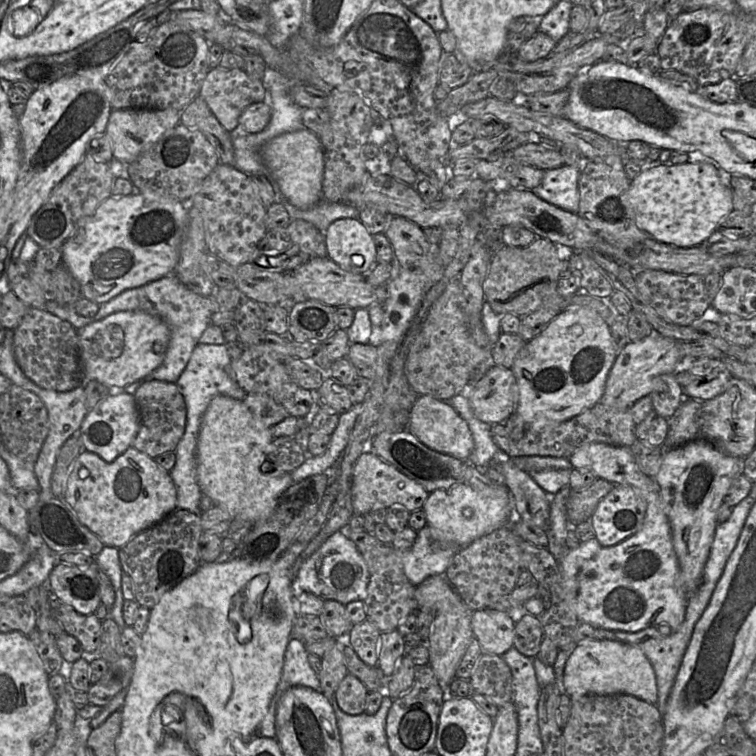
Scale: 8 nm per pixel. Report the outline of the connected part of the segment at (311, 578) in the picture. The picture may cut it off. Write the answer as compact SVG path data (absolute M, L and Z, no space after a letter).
M337 531L301 563L295 577L295 588L298 591L311 593L324 601L335 600L345 606L352 601L364 602L369 578L367 565L355 543Z

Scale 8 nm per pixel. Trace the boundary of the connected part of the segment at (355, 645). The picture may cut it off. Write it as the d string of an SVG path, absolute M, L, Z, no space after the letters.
M369 620L351 626L349 630L350 646L357 656L368 666L374 667L378 663L378 647L381 632Z

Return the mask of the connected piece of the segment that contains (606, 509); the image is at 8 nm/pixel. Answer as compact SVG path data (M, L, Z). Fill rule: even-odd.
M614 486L589 520L596 540L604 547L622 542L640 529L646 510L645 500L631 486Z

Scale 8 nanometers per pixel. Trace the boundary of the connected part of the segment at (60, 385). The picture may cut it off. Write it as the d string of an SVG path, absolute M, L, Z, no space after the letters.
M28 307L20 324L13 330L13 353L26 377L41 388L67 392L83 385L80 344L77 330L46 309Z

